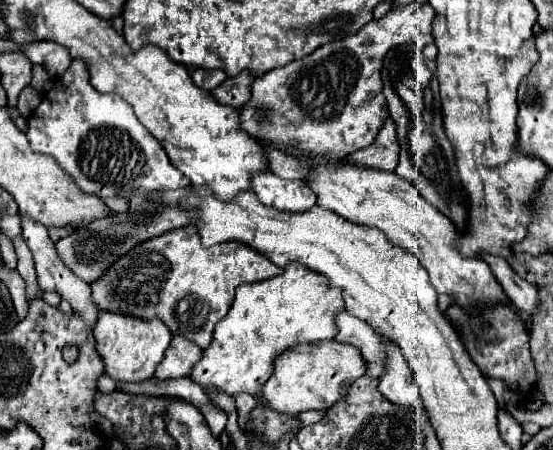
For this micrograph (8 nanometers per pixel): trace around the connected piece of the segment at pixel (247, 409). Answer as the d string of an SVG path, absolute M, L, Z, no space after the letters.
M237 394L235 396L235 402L237 402L237 422L239 422L239 428L243 430L243 422L247 422L247 414L251 414L251 410L257 406L257 400L249 394Z

